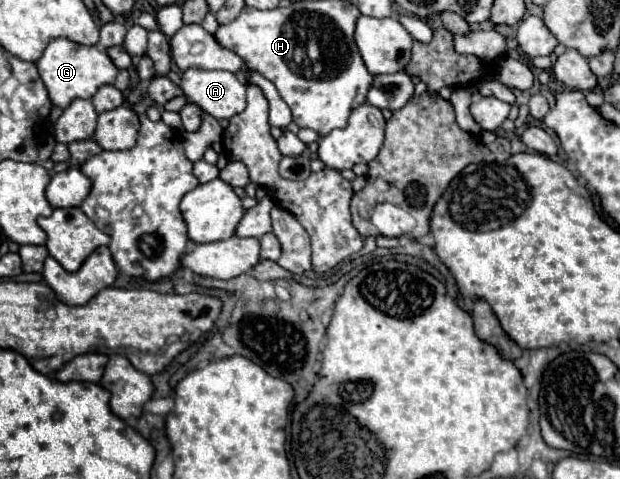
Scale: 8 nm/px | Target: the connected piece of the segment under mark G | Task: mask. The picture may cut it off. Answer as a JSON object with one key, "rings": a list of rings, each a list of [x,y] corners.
{"rings":[[[56,38],[48,44],[42,58],[38,60],[38,70],[48,88],[52,104],[60,108],[66,108],[74,98],[92,98],[92,94],[96,94],[100,86],[114,84],[118,74],[118,68],[114,66],[106,50],[100,50],[98,46],[76,44],[66,38]]]}

